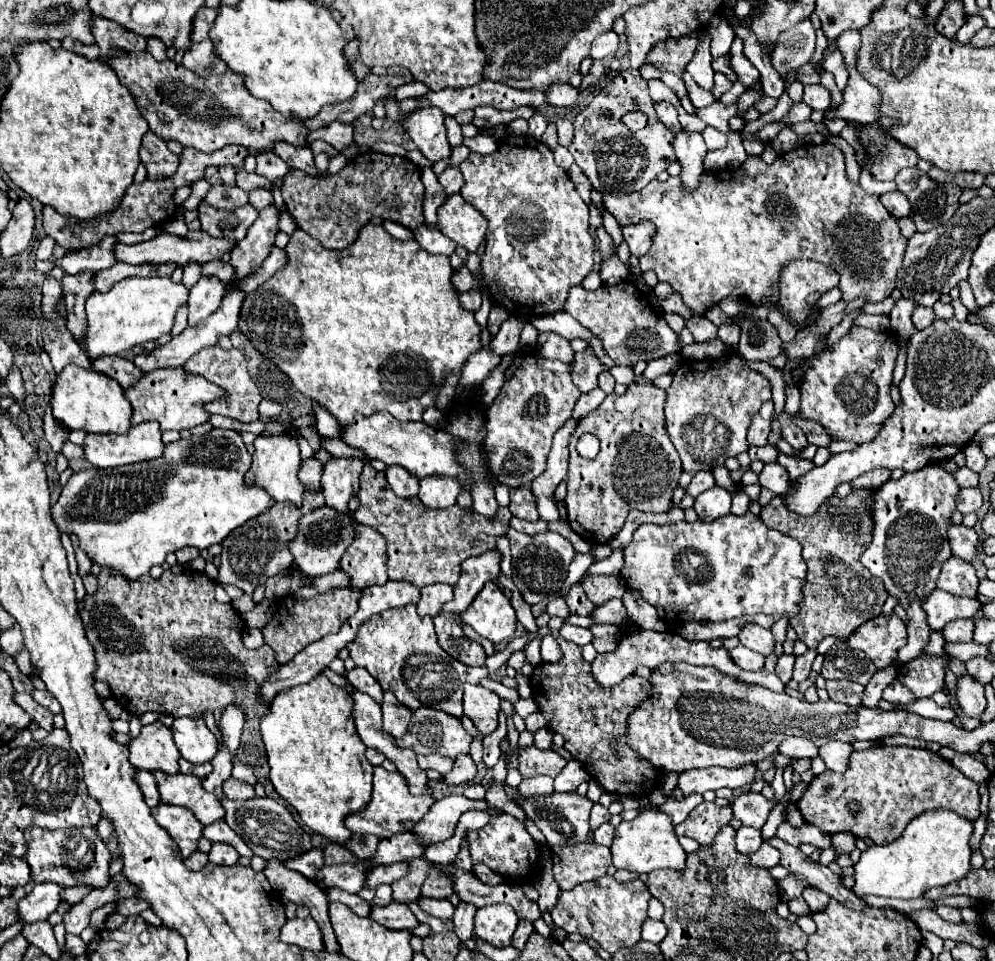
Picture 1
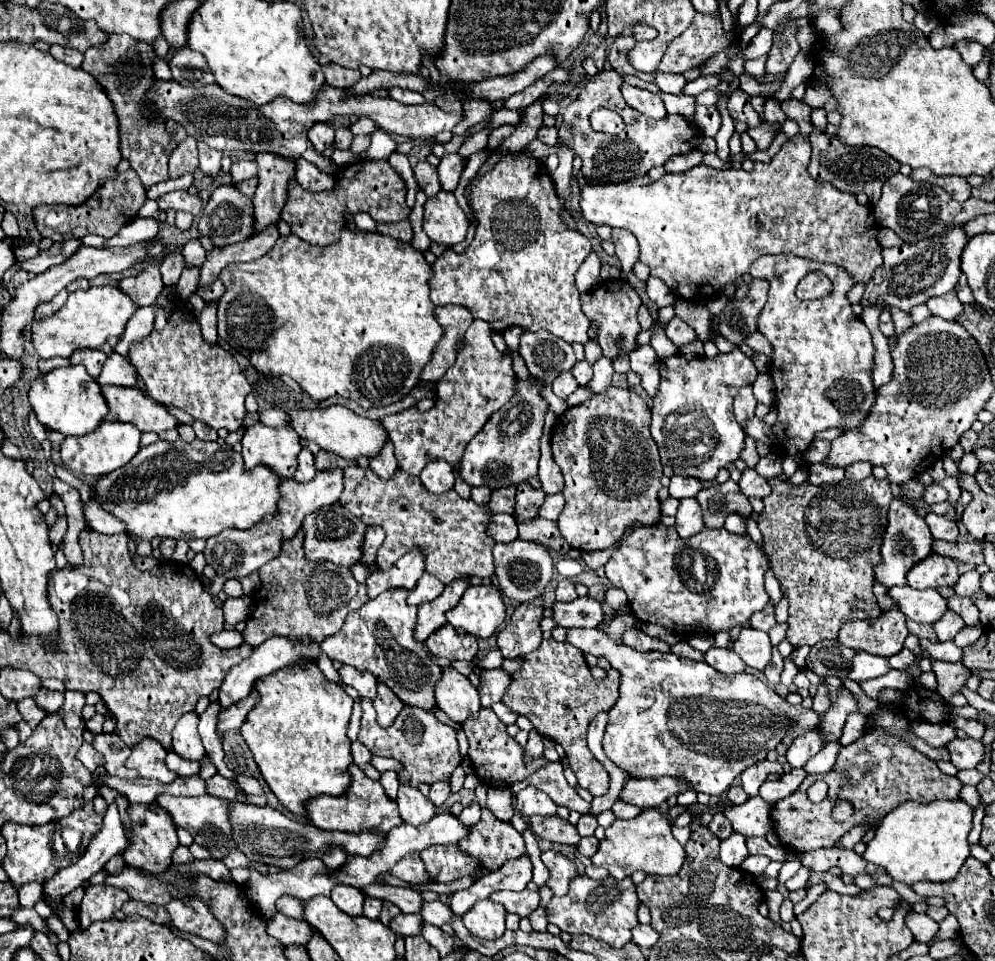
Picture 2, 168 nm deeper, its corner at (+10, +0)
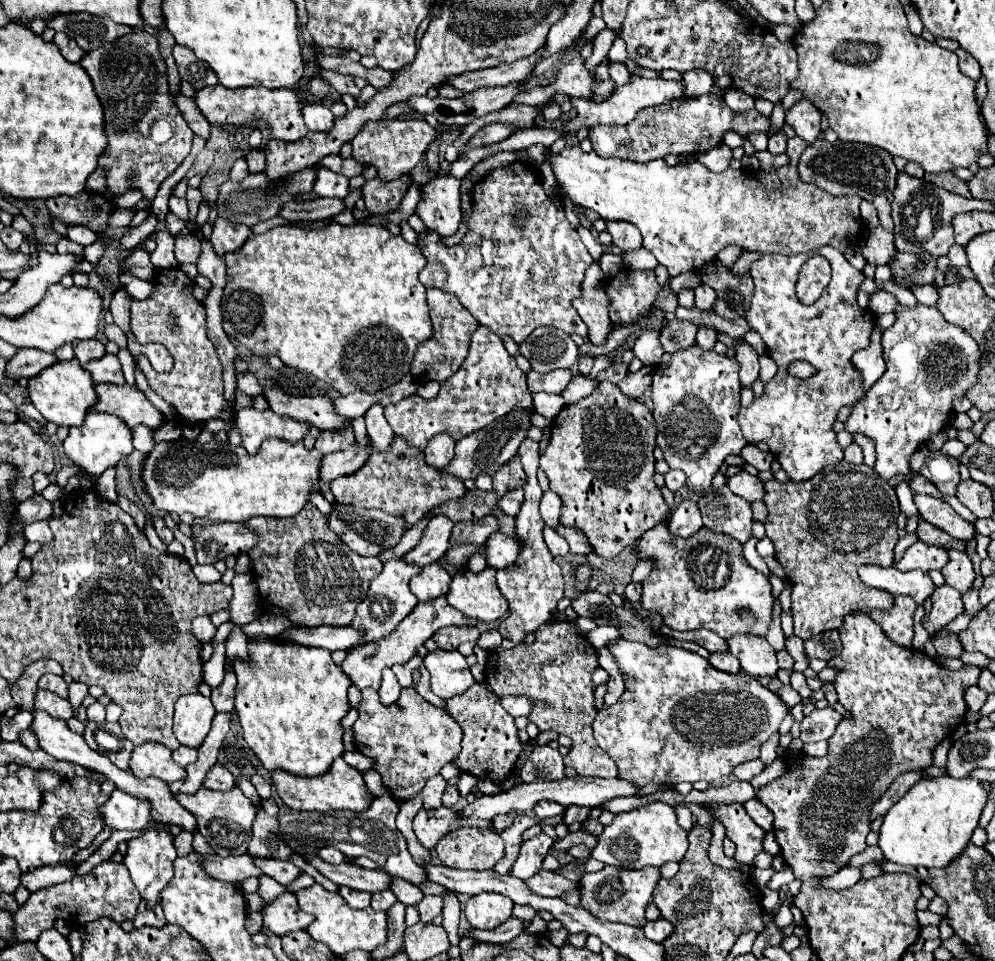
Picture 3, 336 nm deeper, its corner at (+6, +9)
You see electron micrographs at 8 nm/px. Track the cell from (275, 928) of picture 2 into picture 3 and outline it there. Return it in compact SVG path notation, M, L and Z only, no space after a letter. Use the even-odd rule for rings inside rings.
M284 892L274 902L270 902L262 910L262 916L264 916L264 928L274 932L276 936L284 936L294 930L304 930L314 920L314 916L298 908L296 896L292 892Z

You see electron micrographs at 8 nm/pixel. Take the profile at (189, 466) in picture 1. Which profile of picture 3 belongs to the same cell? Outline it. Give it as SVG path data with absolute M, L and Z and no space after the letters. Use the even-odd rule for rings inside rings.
M278 438L266 440L260 450L250 456L242 446L232 446L230 442L160 442L148 454L144 462L144 482L154 506L162 512L184 514L190 512L196 518L210 518L214 522L244 522L254 516L296 516L310 500L310 494L322 490L320 486L320 462L322 454L316 448L306 448L300 444L288 444Z

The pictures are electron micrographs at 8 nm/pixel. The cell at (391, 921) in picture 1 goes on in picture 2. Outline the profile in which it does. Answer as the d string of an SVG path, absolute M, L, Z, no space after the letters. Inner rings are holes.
M396 915L392 921L390 921L390 929L398 935L418 935L420 933L420 927L422 927L422 917L420 915Z

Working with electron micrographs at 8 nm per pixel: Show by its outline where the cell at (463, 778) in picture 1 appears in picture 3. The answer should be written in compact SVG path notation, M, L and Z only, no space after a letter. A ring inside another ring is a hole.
M438 774L432 776L430 780L426 780L426 786L422 790L422 800L424 800L424 808L426 810L434 810L442 806L442 794L446 790L446 780Z

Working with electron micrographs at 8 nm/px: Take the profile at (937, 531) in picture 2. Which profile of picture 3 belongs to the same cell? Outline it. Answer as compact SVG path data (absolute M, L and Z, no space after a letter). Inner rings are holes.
M916 494L914 504L916 504L922 520L944 530L952 538L962 540L962 542L970 542L970 540L976 538L976 528L970 522L966 522L960 514L956 514L952 510L952 506L946 504L944 500L932 498L932 496L926 496L926 494Z

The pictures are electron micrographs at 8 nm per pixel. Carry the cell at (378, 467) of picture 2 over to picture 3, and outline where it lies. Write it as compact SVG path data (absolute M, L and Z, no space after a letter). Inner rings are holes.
M372 404L370 410L364 414L364 418L366 418L368 436L374 444L374 450L384 452L392 444L392 438L394 438L394 432L384 418L384 406L382 404Z

